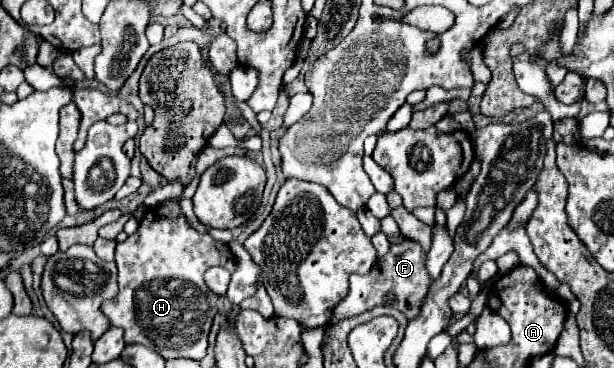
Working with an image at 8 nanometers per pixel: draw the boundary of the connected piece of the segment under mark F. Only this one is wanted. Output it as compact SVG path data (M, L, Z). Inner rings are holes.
M403 240L399 244L391 244L389 254L385 258L381 258L381 262L375 262L373 270L367 276L351 278L349 294L337 304L337 310L333 310L331 324L335 324L337 320L343 320L343 318L357 316L365 310L371 310L373 306L385 304L383 296L387 292L393 292L397 296L393 306L411 320L419 314L427 290L429 290L429 274L425 274L425 256L421 254L421 246L417 246L417 242L413 242L413 240Z

